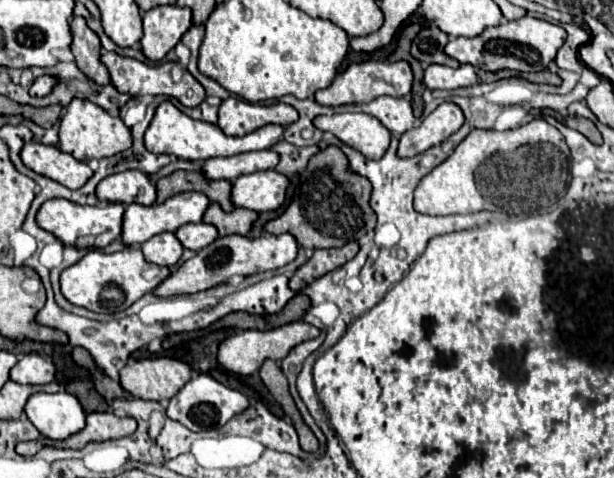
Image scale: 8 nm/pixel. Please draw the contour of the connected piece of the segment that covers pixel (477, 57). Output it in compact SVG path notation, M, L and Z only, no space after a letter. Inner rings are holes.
M524 16L514 22L504 20L500 26L486 28L480 36L474 38L452 38L444 50L450 58L458 60L460 64L472 64L474 68L482 68L490 72L502 68L516 72L540 72L546 70L548 64L556 58L556 52L560 50L564 40L566 40L566 30L560 28L558 24Z

